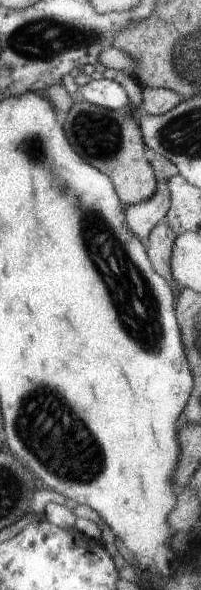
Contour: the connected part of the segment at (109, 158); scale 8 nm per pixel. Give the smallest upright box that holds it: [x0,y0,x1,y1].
[60,101,156,207]

